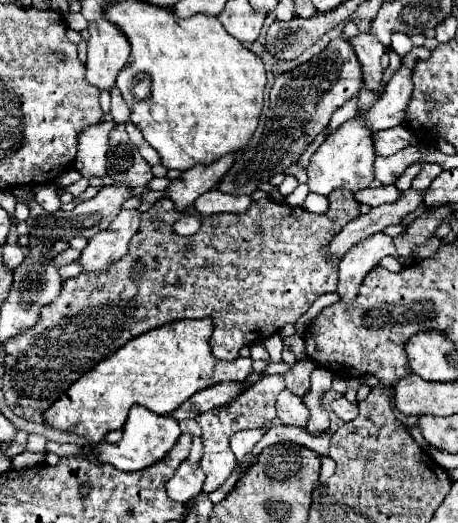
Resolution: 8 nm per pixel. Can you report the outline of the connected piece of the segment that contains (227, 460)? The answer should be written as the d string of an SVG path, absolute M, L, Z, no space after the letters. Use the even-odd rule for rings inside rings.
M265 375L255 385L251 385L245 393L241 393L233 403L215 407L215 409L211 409L207 413L201 413L197 417L197 423L203 429L203 435L201 435L201 439L203 439L203 457L201 457L199 465L207 475L205 485L203 485L205 493L211 493L211 491L219 489L225 483L225 479L231 475L235 465L237 465L235 455L233 455L233 451L229 447L229 439L237 431L243 431L243 429L249 429L249 427L261 427L265 423L271 423L277 417L275 399L283 389L285 389L283 375Z

